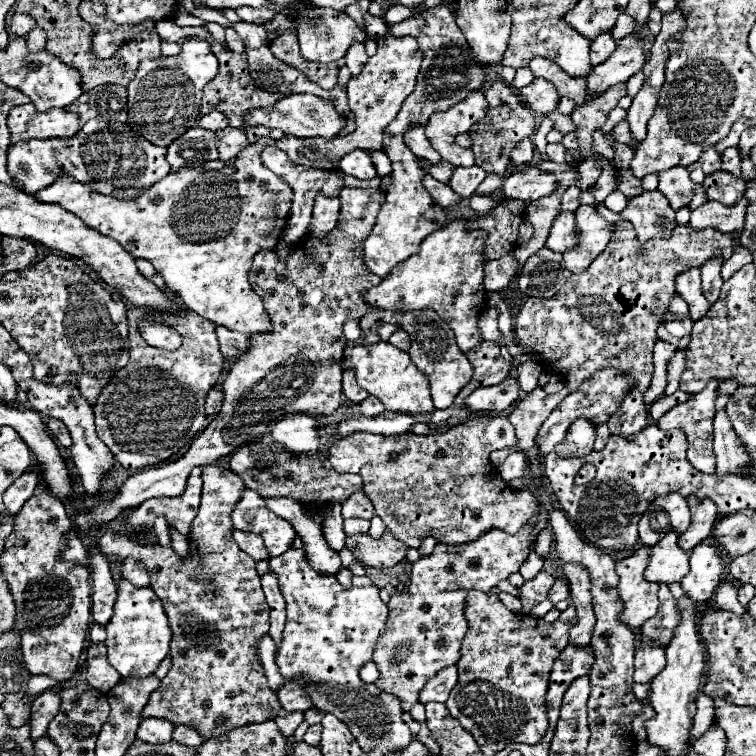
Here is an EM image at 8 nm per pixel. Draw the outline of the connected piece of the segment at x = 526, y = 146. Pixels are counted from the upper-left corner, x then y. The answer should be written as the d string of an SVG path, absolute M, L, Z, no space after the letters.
M530 140L520 142L520 144L512 150L512 154L510 154L510 162L512 162L512 166L516 166L516 168L530 164L532 158L534 158L534 148L532 148L532 142L530 142Z

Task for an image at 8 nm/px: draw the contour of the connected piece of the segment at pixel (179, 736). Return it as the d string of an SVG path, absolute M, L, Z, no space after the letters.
M176 726L174 734L172 734L172 740L180 742L180 744L186 744L186 746L200 746L204 742L204 738L190 726Z

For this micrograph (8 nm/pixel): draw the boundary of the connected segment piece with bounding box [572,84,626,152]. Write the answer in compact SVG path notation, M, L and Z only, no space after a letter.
M618 84L616 88L610 88L606 96L600 96L600 100L592 100L592 104L584 104L584 106L574 108L572 120L578 126L576 134L580 140L580 150L590 152L592 132L606 122L608 112L618 106L618 100L622 96L626 96L626 84Z

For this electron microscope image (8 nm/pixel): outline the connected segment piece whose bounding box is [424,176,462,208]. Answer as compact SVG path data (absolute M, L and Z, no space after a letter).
M426 176L426 178L424 178L424 186L426 186L426 190L432 194L432 198L436 200L436 204L440 204L440 206L444 206L444 208L454 206L454 204L458 204L458 202L462 200L448 184L438 182L438 180L434 180L432 176Z

